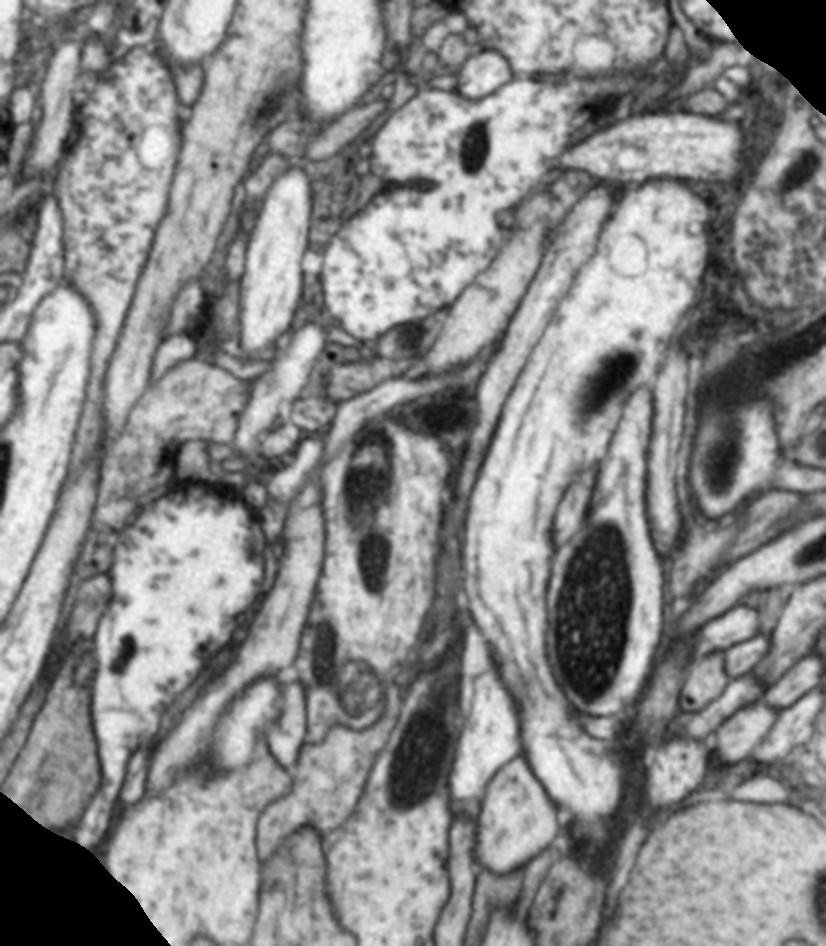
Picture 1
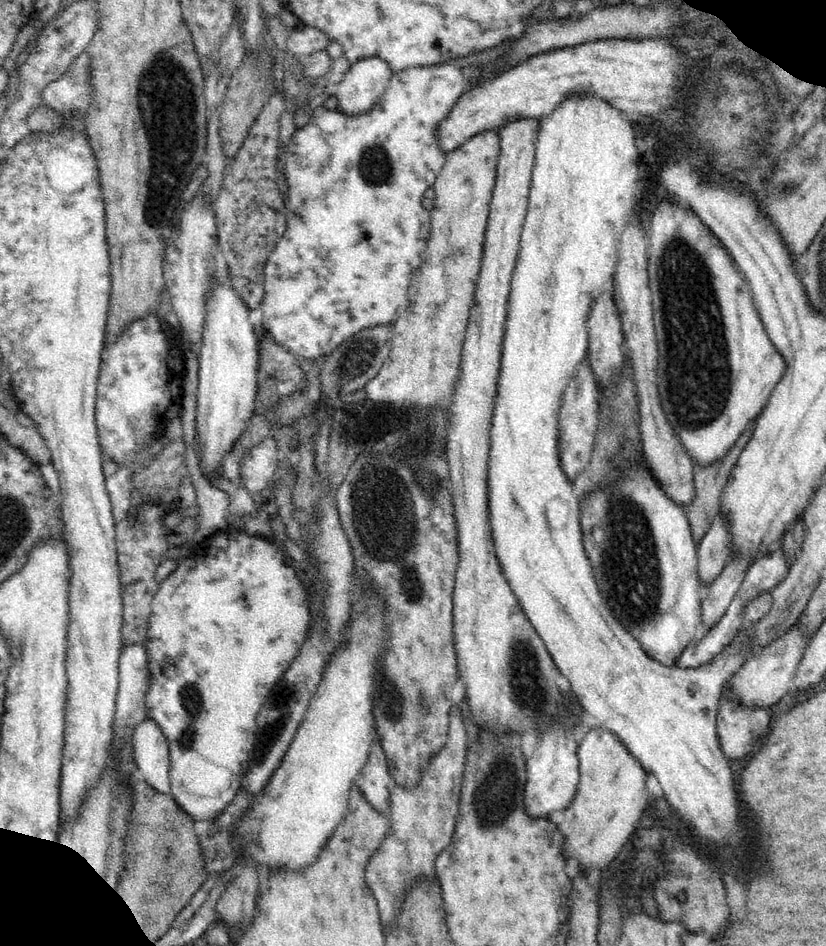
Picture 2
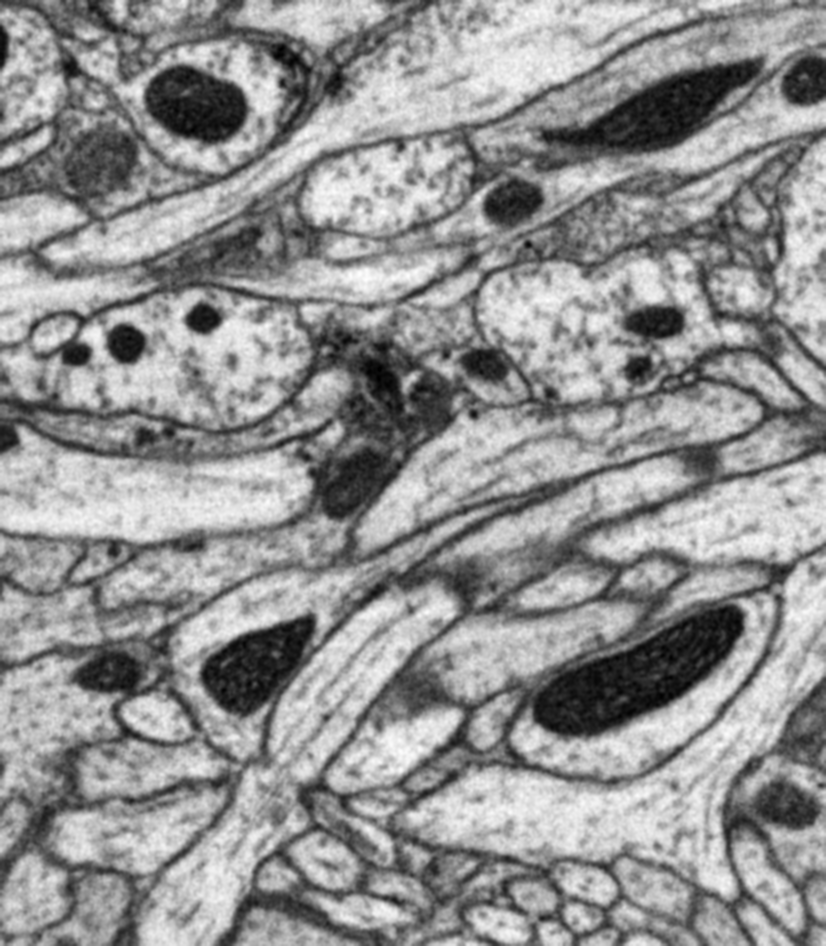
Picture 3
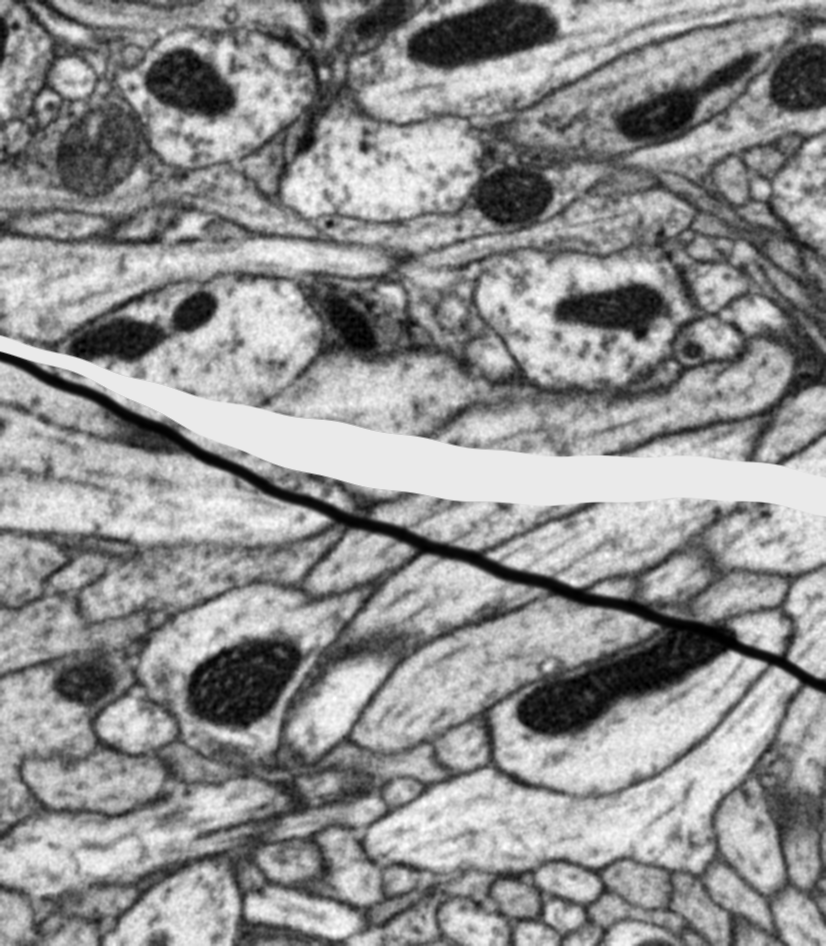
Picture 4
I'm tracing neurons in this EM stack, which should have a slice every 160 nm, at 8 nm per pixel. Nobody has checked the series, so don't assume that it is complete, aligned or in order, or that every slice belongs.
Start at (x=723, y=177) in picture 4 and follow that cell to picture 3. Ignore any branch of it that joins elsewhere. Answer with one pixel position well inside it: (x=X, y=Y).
(x=751, y=215)

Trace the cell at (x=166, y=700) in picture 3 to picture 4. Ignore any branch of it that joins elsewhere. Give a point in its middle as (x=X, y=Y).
(x=129, y=725)

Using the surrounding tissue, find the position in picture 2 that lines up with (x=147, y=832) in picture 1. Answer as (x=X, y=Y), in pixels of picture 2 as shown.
(x=262, y=893)

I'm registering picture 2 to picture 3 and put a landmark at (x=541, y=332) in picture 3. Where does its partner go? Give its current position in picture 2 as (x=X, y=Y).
(x=330, y=302)

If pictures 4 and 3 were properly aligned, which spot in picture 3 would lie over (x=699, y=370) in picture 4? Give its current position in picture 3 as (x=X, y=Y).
(x=698, y=384)

